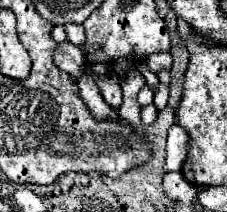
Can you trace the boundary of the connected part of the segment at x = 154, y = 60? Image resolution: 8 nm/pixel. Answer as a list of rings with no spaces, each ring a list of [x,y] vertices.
[[[156,52],[156,54],[148,56],[148,68],[154,74],[158,74],[160,70],[170,70],[172,68],[172,56],[168,52]]]

